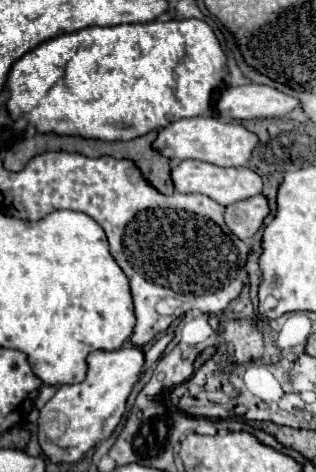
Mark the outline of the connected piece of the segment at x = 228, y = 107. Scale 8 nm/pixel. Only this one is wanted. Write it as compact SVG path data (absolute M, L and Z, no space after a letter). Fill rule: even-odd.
M247 84L237 88L225 88L217 100L217 110L221 116L233 120L251 118L281 118L295 110L299 100L281 92L273 86Z

